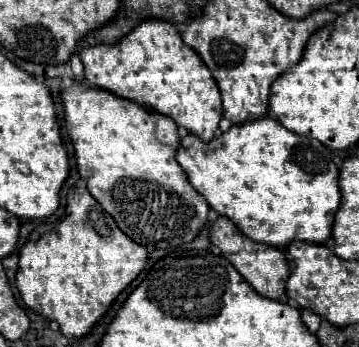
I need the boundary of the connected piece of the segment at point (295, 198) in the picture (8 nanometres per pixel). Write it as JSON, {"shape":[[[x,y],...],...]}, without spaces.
{"shape":[[[271,117],[237,123],[219,139],[213,139],[209,143],[203,143],[197,137],[189,135],[177,149],[179,165],[183,167],[183,171],[187,171],[191,185],[207,199],[209,207],[219,215],[229,217],[249,239],[271,247],[285,247],[295,239],[311,243],[323,243],[325,239],[329,239],[331,221],[341,201],[337,177],[343,157],[343,151],[331,151],[311,137],[291,133]]]}

